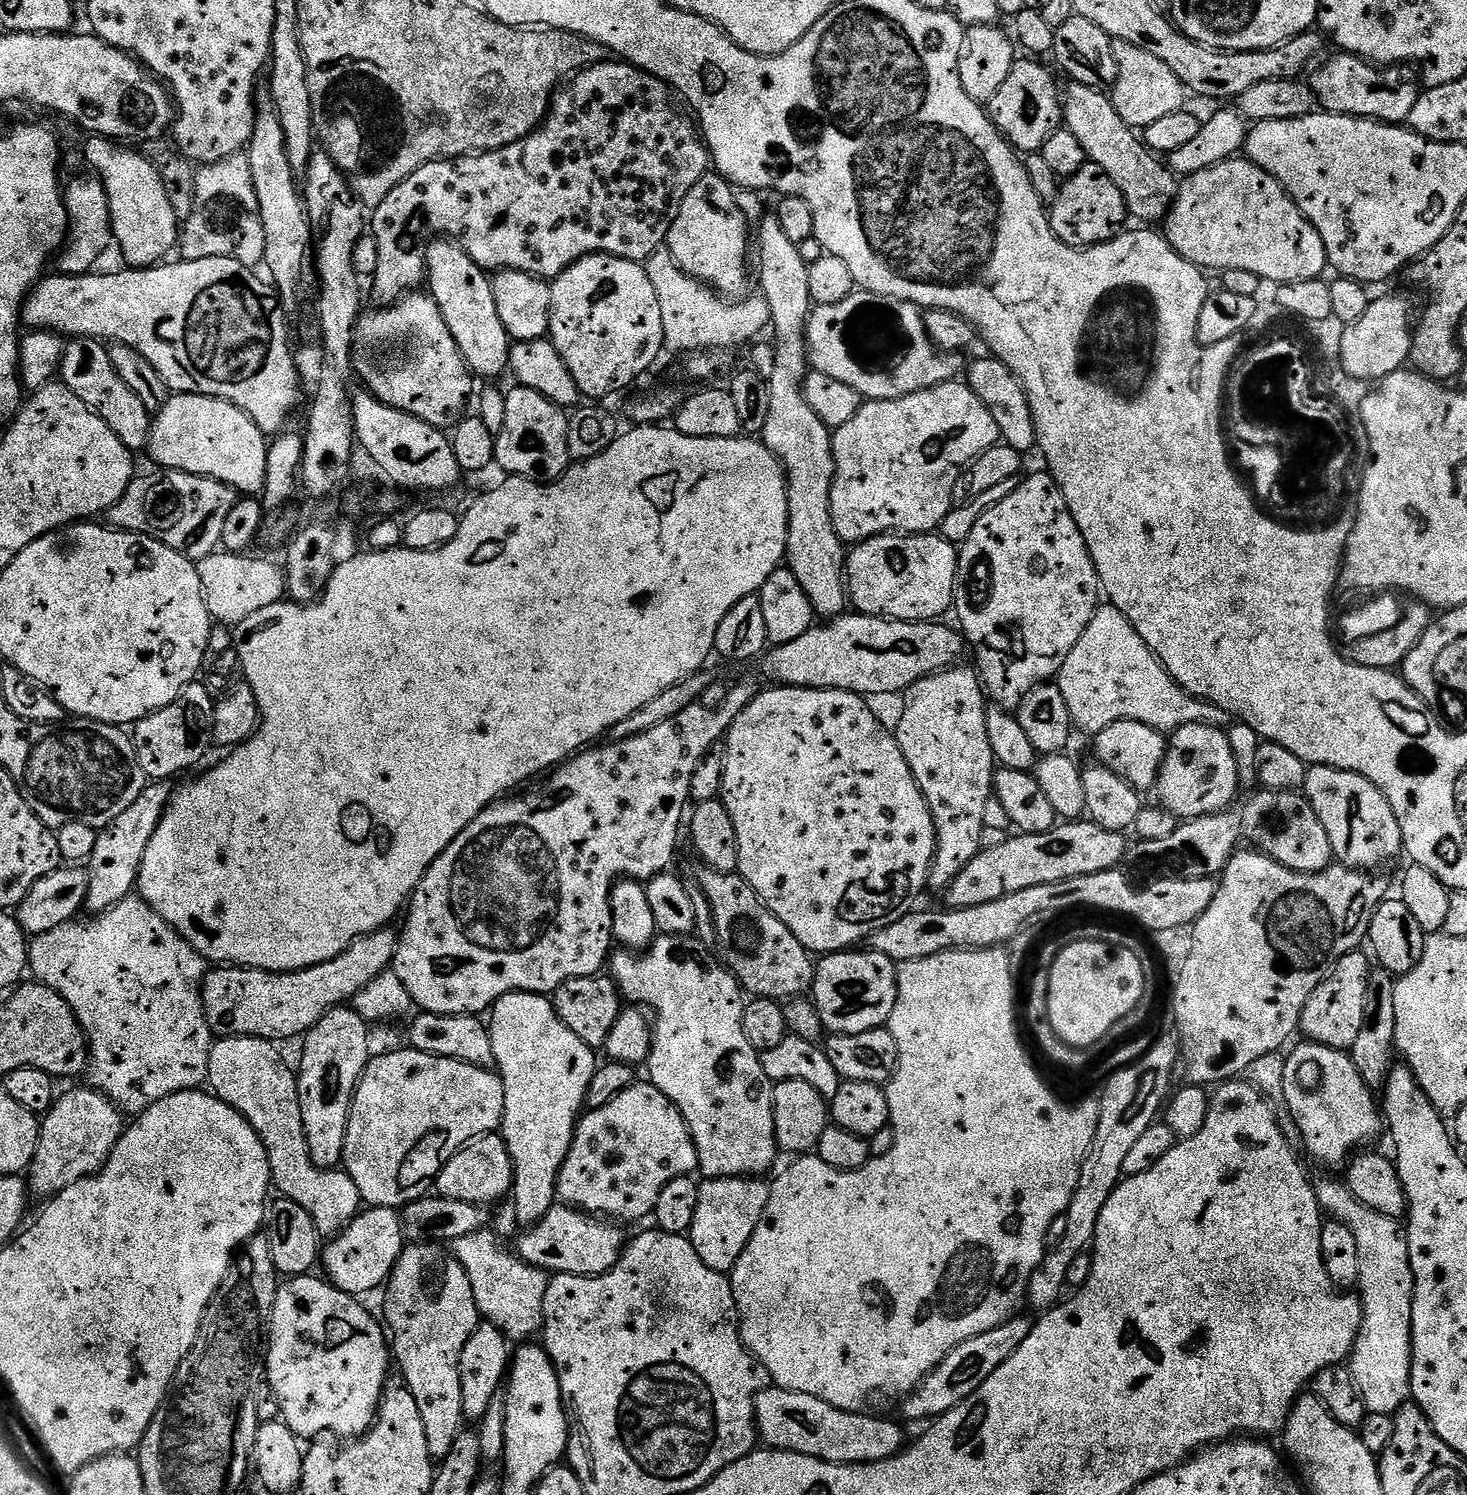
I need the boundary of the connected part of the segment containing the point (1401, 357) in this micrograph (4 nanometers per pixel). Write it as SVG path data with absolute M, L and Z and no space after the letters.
M1384 296L1381 300L1373 299L1366 314L1358 322L1347 325L1339 333L1344 344L1343 375L1353 376L1356 382L1364 381L1367 376L1386 378L1401 371L1409 363L1412 355L1412 337L1414 320L1408 313L1408 304L1400 296Z

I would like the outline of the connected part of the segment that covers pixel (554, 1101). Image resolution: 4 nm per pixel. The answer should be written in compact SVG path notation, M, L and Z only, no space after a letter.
M511 992L506 994L501 1000L497 1000L490 1009L490 1017L487 1021L488 1033L490 1034L490 1042L494 1046L494 1065L495 1071L498 1073L500 1081L504 1084L504 1123L502 1125L502 1135L509 1154L512 1155L512 1191L510 1193L510 1201L512 1200L512 1208L516 1211L516 1216L521 1220L521 1225L531 1226L537 1224L539 1220L552 1209L553 1204L557 1203L556 1179L562 1170L562 1162L566 1162L566 1154L572 1145L572 1139L576 1133L576 1125L586 1108L588 1099L588 1091L590 1090L590 1078L594 1078L598 1067L597 1053L586 1042L582 1042L582 1038L578 1038L578 1034L574 1034L574 1030L570 1030L570 1026L566 1026L566 1022L562 1022L562 1018L558 1018L556 1008L552 1005L551 999L547 995L539 992Z

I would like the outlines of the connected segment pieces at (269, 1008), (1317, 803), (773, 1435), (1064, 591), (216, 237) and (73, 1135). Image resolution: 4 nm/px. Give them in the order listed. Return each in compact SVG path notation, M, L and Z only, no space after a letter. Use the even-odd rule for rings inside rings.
M391 927L379 928L365 936L359 936L342 954L322 962L318 966L303 968L297 972L263 972L257 968L239 966L216 966L205 975L204 1013L208 1025L217 1037L257 1036L263 1040L281 1042L303 1037L323 1018L327 1012L355 1001L360 991L370 984L382 972L389 971L396 953L397 933Z
M1324 764L1309 767L1304 780L1303 795L1307 796L1318 822L1326 826L1333 857L1345 868L1380 870L1396 855L1404 852L1402 830L1390 802L1366 778L1357 772L1343 772L1340 768L1327 768Z
M769 1386L763 1392L756 1395L756 1430L761 1441L764 1440L769 1449L779 1450L782 1452L797 1452L803 1456L813 1456L819 1460L825 1460L831 1464L873 1464L874 1462L882 1462L891 1456L899 1456L906 1447L906 1439L904 1440L904 1432L892 1420L883 1420L880 1416L868 1416L867 1411L863 1412L847 1412L838 1406L830 1406L830 1402L822 1402L822 1398L814 1398L814 1394L798 1394L794 1390L786 1390L785 1388L777 1388Z
M1047 471L1036 472L1029 480L1021 479L1014 494L986 510L986 514L982 514L982 518L978 518L978 522L971 524L967 530L968 537L958 548L960 561L954 586L954 613L960 619L958 628L970 652L976 655L974 664L991 703L1016 710L1030 690L1039 684L1049 683L1062 670L1063 663L1101 603L1100 575L1074 518L1068 513L1068 503L1058 482ZM980 556L985 556L992 567L992 589L985 604L979 604L972 597L976 592L972 583L976 580L976 563Z
M244 154L228 156L216 164L205 164L196 173L193 211L179 233L178 252L185 260L198 258L234 258L250 269L263 261L266 234L262 230L262 214L258 210L258 194L254 194L248 157Z
M91 1086L76 1088L59 1097L40 1120L38 1150L27 1177L31 1195L51 1198L59 1196L66 1186L94 1176L110 1158L118 1138L126 1127L126 1116L116 1103Z

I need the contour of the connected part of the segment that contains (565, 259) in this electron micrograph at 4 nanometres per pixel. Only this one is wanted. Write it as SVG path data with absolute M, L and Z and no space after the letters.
M608 58L601 63L591 64L589 68L581 68L579 72L575 73L571 84L572 92L562 93L563 91L561 91L551 101L550 111L545 116L544 123L539 128L535 128L529 136L523 136L518 142L493 152L477 152L471 156L458 156L454 160L430 162L426 166L414 170L414 174L410 174L410 178L406 178L401 184L394 186L394 190L390 190L390 194L386 194L384 201L370 216L370 234L378 242L378 270L370 277L372 296L377 300L375 302L377 305L391 306L409 290L419 289L425 283L425 249L422 244L420 248L419 242L408 233L412 219L420 211L424 211L428 215L428 224L436 231L436 234L443 234L447 239L459 244L460 249L466 254L470 254L472 261L489 274L509 268L531 276L555 278L566 271L571 264L581 260L583 256L603 254L617 256L623 260L647 262L654 253L665 247L670 226L682 206L682 198L686 198L686 194L690 194L693 186L710 172L708 145L704 143L699 127L694 123L691 115L683 116L672 105L673 93L663 80L651 76L648 72L643 72L642 69L636 68L630 63L621 62L619 59Z

